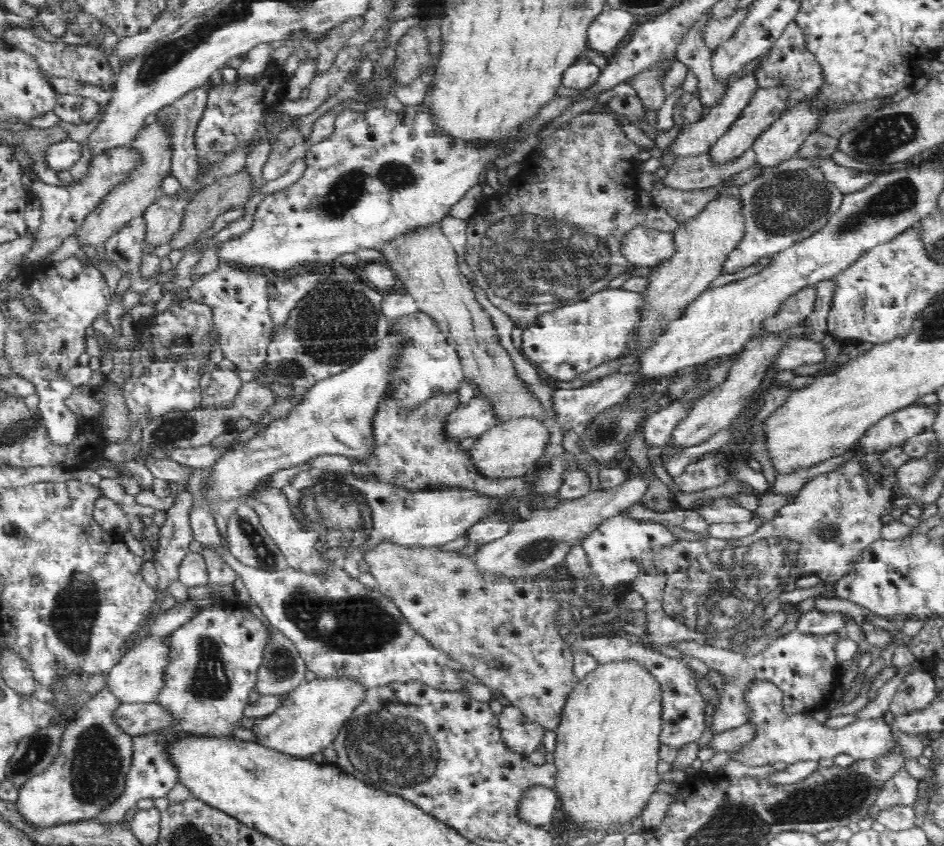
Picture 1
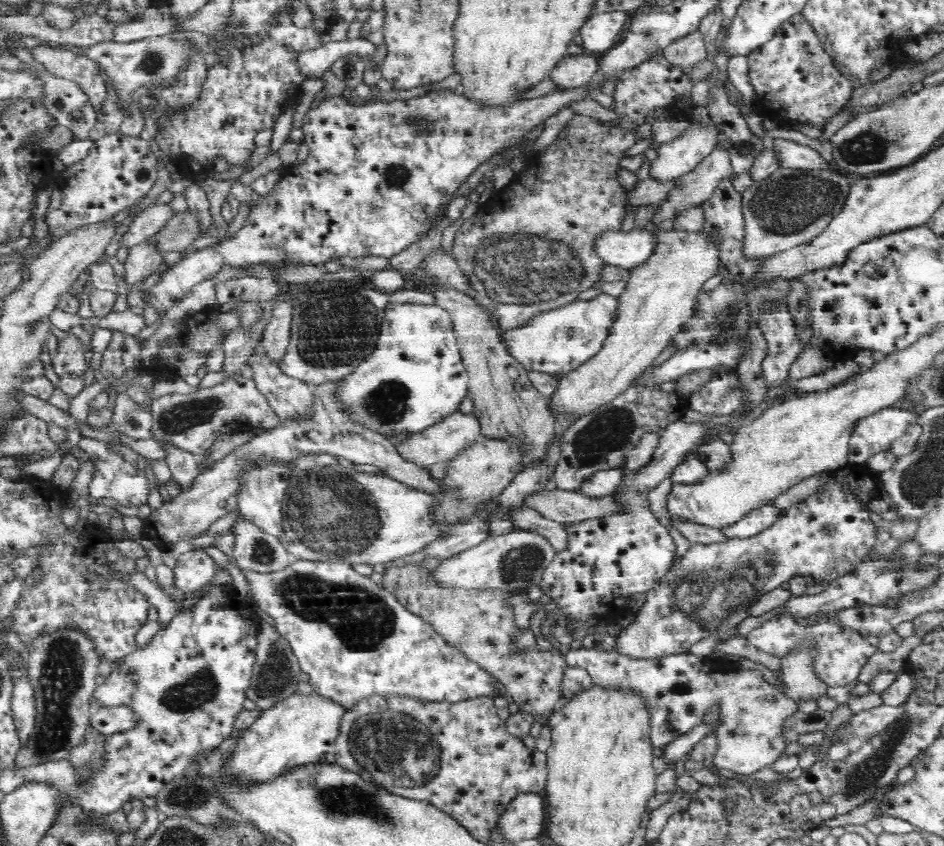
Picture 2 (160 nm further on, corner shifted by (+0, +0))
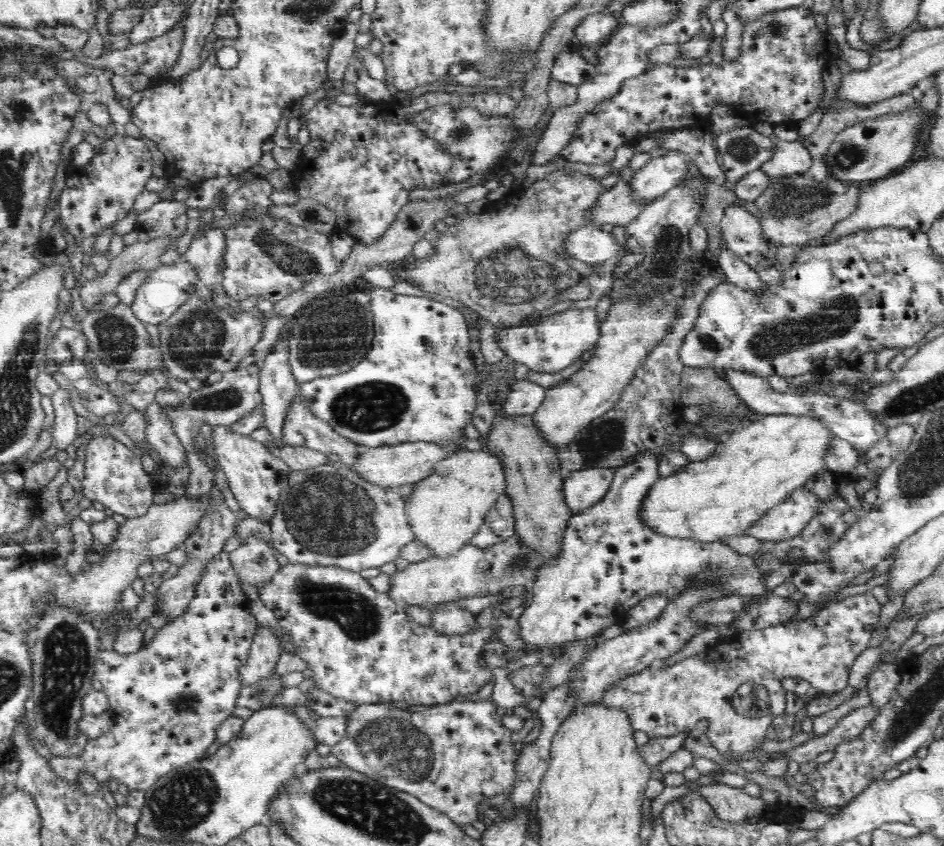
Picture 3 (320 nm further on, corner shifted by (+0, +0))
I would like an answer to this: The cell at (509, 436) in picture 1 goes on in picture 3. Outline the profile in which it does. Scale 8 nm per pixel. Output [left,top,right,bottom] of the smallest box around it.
[406,449,506,558]

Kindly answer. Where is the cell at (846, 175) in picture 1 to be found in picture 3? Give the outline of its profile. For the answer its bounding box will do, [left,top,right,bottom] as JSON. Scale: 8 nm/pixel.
[753,122,813,178]

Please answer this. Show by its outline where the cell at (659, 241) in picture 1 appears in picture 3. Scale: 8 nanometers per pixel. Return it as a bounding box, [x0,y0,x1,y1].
[566,227,628,265]

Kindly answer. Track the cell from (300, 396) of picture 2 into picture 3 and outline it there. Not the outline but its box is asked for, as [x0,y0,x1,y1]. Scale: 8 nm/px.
[281,389,358,457]

